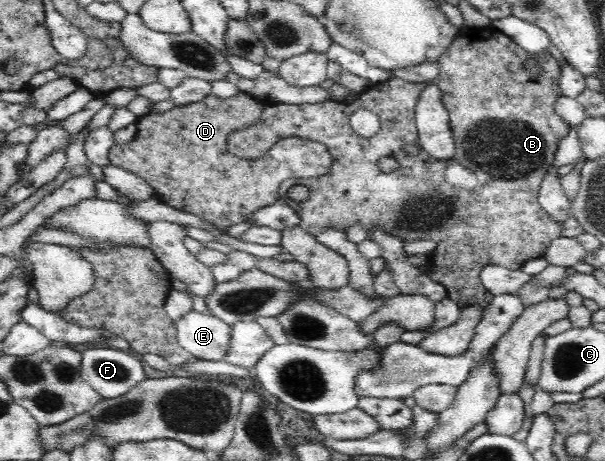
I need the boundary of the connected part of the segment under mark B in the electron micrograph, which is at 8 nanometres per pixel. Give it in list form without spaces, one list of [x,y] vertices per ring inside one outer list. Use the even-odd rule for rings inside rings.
[[[491,26],[476,28],[473,35],[457,37],[447,47],[447,51],[443,51],[439,63],[440,75],[431,84],[441,90],[445,110],[450,115],[456,150],[449,161],[433,159],[422,147],[417,155],[401,151],[401,146],[405,143],[419,144],[416,108],[420,94],[429,84],[416,85],[399,78],[373,83],[370,88],[358,93],[357,99],[349,106],[343,106],[337,101],[264,105],[257,123],[229,134],[227,149],[238,157],[257,160],[280,139],[297,136],[322,143],[331,154],[331,170],[325,176],[317,178],[285,180],[279,188],[280,200],[291,206],[301,218],[299,226],[314,236],[329,226],[346,231],[353,224],[363,224],[368,237],[371,237],[377,226],[381,226],[403,243],[410,239],[431,239],[436,243],[436,248],[427,267],[423,267],[423,272],[447,288],[447,297],[459,309],[465,305],[480,305],[483,313],[489,304],[484,299],[486,287],[480,280],[480,271],[489,264],[519,270],[524,261],[543,256],[553,239],[561,236],[561,231],[565,229],[565,224],[553,220],[538,202],[541,182],[553,167],[557,144],[570,130],[570,125],[555,110],[562,95],[559,83],[562,69],[548,52],[533,56]],[[528,59],[533,59],[542,68],[539,75],[526,71],[524,64]],[[362,108],[379,116],[379,133],[373,137],[361,137],[351,127],[351,115]],[[385,158],[393,158],[399,163],[397,172],[382,173],[377,163]],[[451,163],[463,163],[477,175],[475,189],[453,187],[445,181],[445,167]],[[292,185],[306,185],[309,188],[310,194],[306,201],[295,202],[289,198],[287,189]]]

